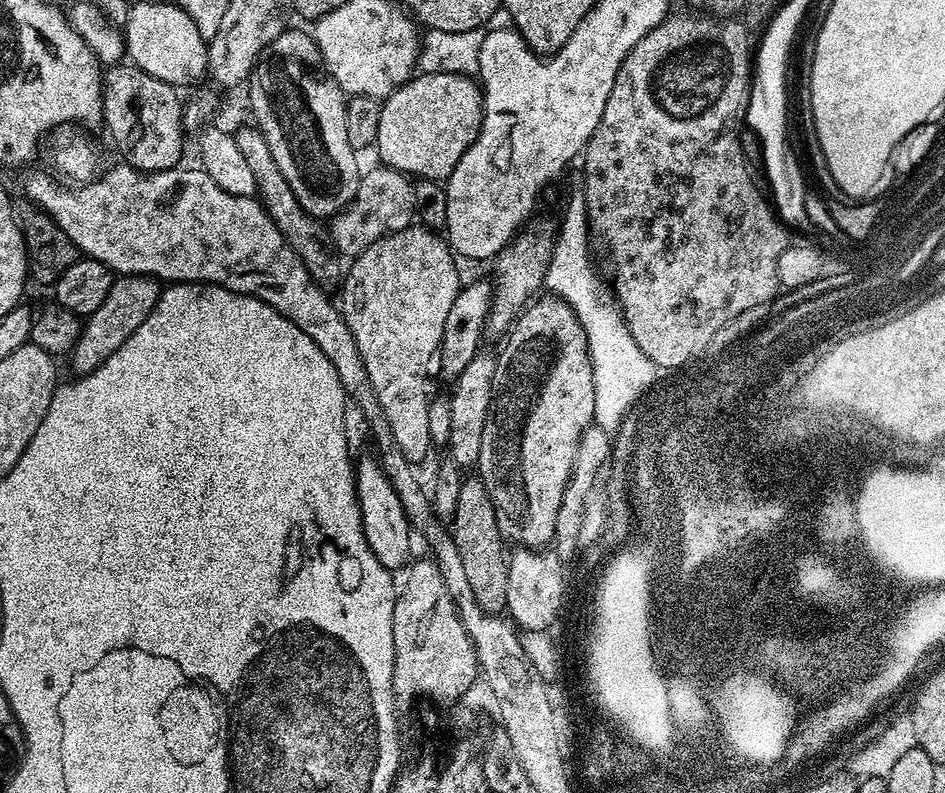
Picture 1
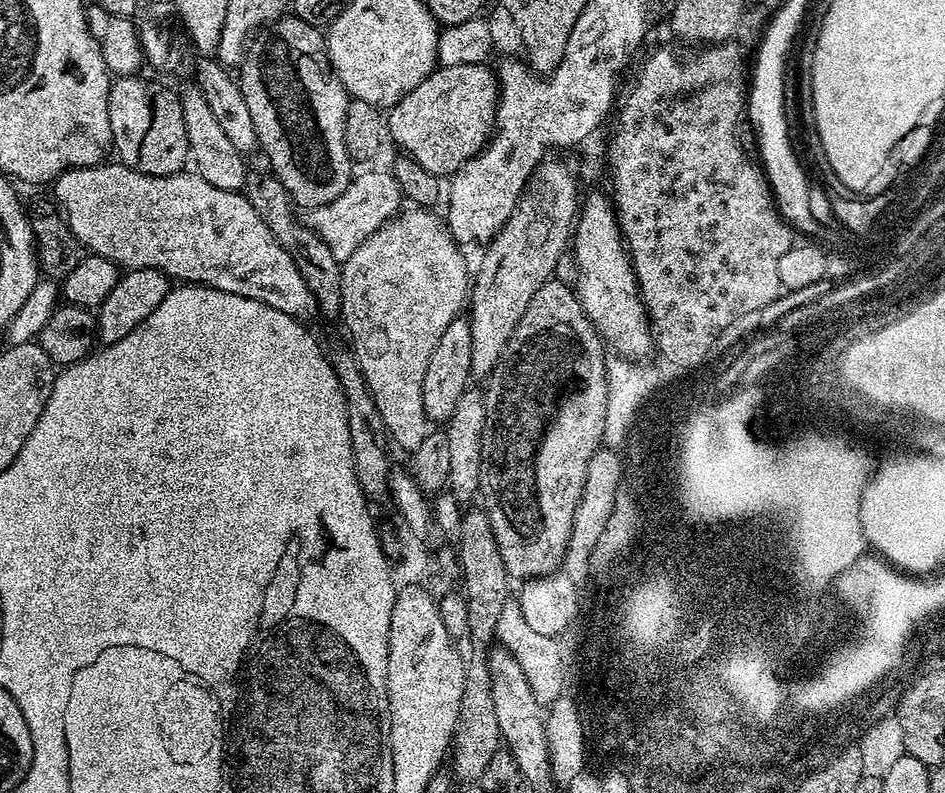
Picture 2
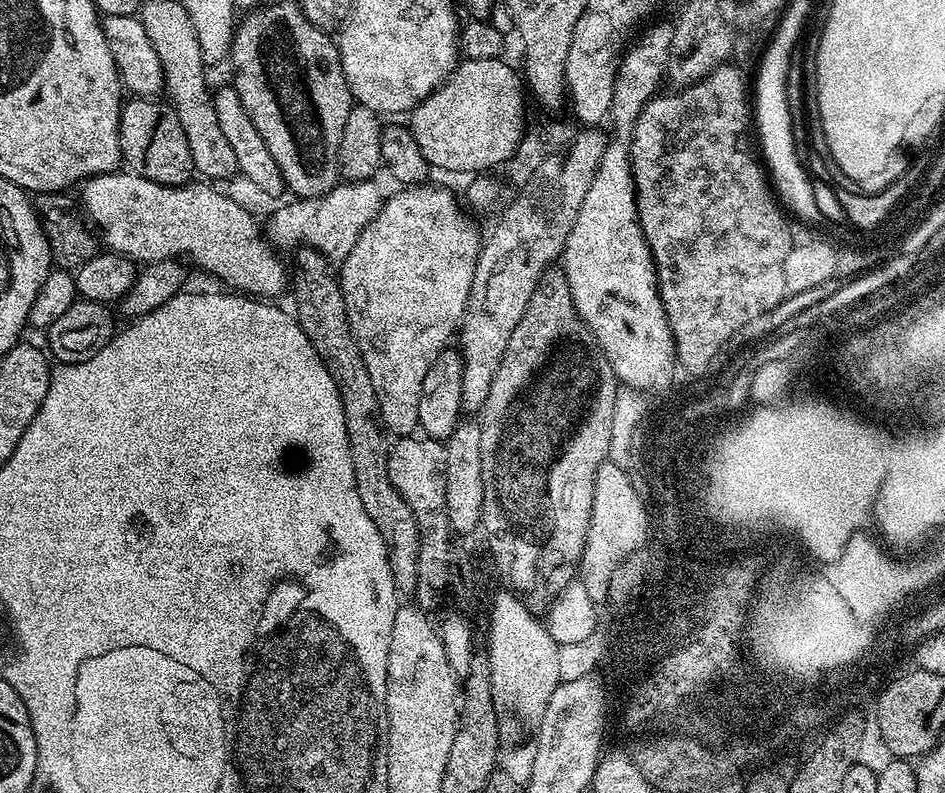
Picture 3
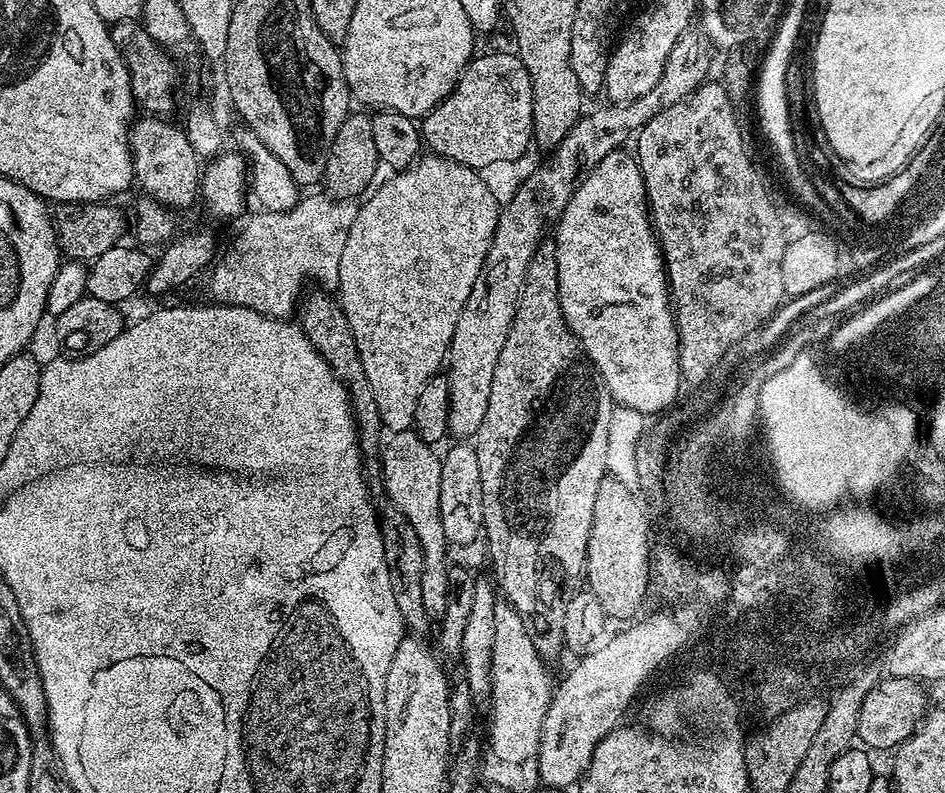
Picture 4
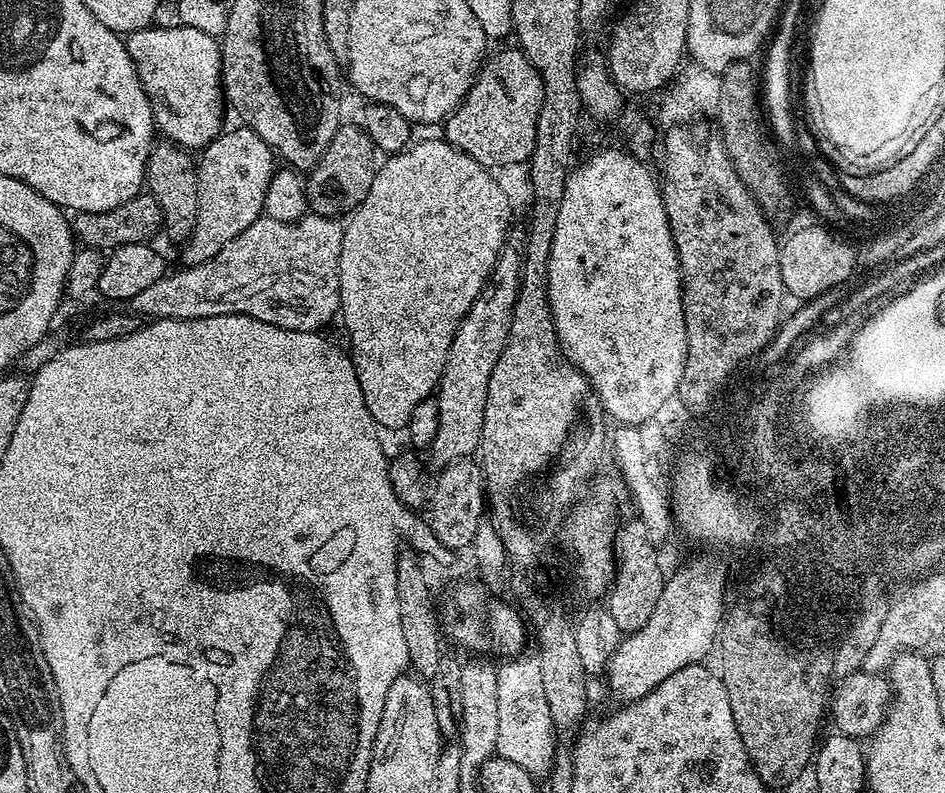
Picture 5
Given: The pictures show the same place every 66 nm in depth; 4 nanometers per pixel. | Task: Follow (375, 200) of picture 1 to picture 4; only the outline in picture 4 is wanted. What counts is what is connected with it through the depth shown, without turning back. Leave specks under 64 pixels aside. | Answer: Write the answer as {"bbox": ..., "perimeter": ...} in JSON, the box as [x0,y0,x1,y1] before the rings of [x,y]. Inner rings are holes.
{"bbox":[211,195,358,320],"perimeter":[[[305,195],[293,208],[285,212],[257,211],[257,216],[237,234],[232,249],[215,261],[211,269],[211,299],[221,304],[258,310],[258,314],[269,316],[272,320],[287,320],[297,311],[307,280],[313,280],[316,283],[313,285],[324,290],[335,289],[340,283],[342,250],[346,246],[346,238],[350,238],[350,226],[354,226],[358,208],[351,199],[328,196]]]}

